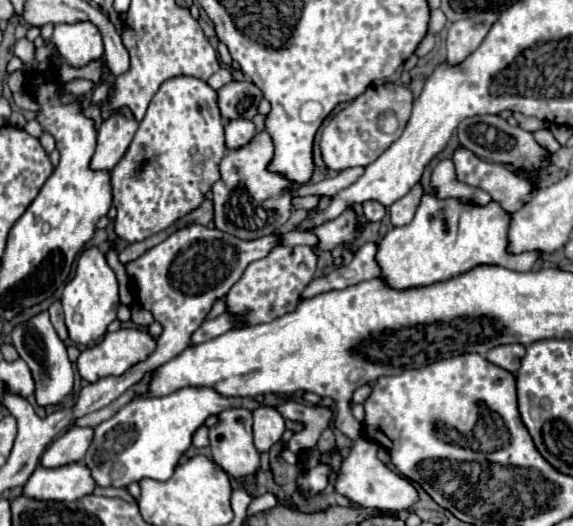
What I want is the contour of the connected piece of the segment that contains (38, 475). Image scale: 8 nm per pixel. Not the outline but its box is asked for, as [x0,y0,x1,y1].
[24,462,96,502]

